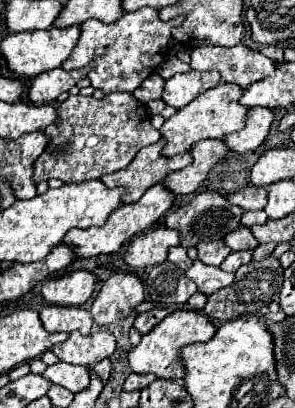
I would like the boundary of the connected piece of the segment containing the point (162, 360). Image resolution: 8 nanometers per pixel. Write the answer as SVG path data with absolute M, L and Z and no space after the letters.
M176 310L168 318L164 318L160 324L154 326L146 336L142 336L140 344L134 346L128 354L128 362L132 372L136 374L146 374L152 372L158 378L184 378L186 368L180 356L180 348L192 342L206 342L216 334L216 326L212 324L210 318L196 310Z

